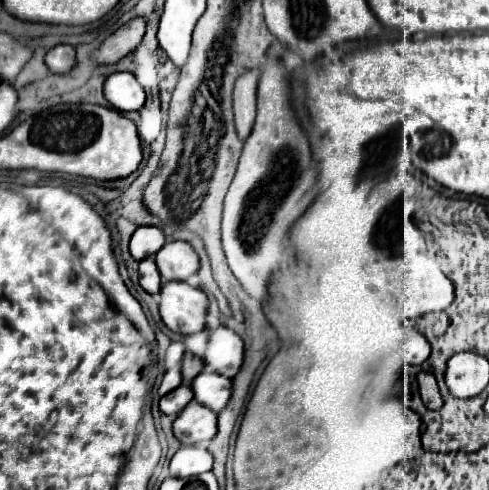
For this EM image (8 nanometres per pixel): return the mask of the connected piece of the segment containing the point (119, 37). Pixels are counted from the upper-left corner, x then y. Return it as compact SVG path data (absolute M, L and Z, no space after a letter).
M138 16L120 26L112 36L108 36L102 42L102 46L92 54L92 58L98 64L114 64L126 54L130 54L142 42L144 34L146 34L146 20Z

